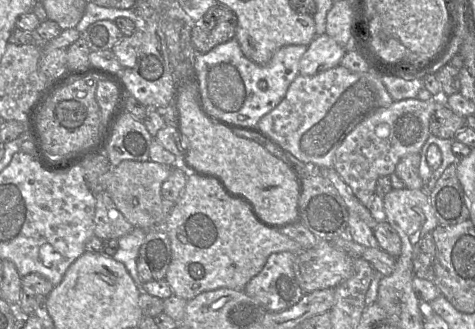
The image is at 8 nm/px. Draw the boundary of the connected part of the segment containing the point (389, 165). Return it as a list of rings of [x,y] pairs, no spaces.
[[[409,98],[393,101],[387,108],[376,110],[358,123],[336,149],[333,167],[367,209],[376,194],[378,178],[394,173],[398,162],[405,155],[420,153],[431,134],[431,116],[439,105],[446,105],[443,99],[421,101]]]

